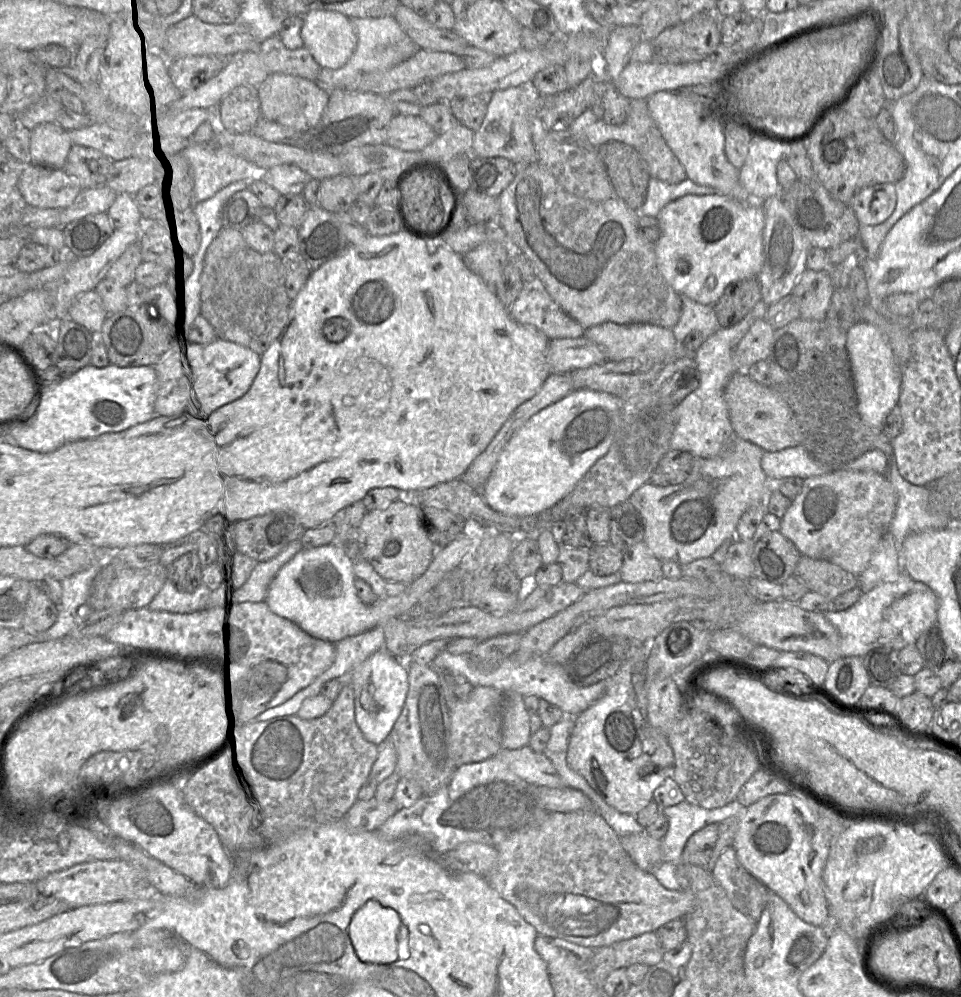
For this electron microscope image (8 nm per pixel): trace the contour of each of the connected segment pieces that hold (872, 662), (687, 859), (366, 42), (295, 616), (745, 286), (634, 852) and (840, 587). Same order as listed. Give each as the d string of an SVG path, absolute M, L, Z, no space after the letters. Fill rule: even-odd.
M878 647L862 657L870 685L891 690L891 685L901 674L899 650L889 647Z
M709 824L694 833L687 841L681 863L707 867L718 839L719 824Z
M394 16L380 18L352 18L358 43L348 62L337 69L325 69L317 77L318 85L326 91L341 89L342 80L356 75L385 70L394 67L413 55L421 48L403 30Z
M475 518L466 519L462 535L451 543L440 547L425 572L408 584L402 593L396 596L379 598L383 600L378 599L372 604L365 604L358 597L355 588L356 576L353 561L339 545L332 543L314 548L304 548L284 564L271 580L265 602L272 612L295 622L309 634L336 644L343 638L380 626L392 617L413 611L420 598L431 591L450 571L458 567L463 558L474 550L479 541L488 534L488 530L489 527L482 521Z
M745 278L729 284L713 305L718 324L729 328L740 322L762 300L757 278Z
M646 830L619 837L619 841L632 861L644 871L651 872L662 862L661 840L652 838Z
M804 555L800 557L794 575L807 585L809 592L819 593L830 600L858 587L858 576L828 560Z

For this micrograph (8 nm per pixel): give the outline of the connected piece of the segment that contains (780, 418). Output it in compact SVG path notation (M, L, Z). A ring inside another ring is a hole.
M746 371L735 372L724 389L730 422L736 435L764 452L800 445L800 431L787 403L770 386L753 380Z

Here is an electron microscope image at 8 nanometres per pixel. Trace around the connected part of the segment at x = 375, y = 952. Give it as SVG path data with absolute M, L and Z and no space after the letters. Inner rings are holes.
M375 900L366 902L352 917L348 927L350 940L357 956L366 963L389 964L395 962L402 955L402 946L405 943L403 922L398 919L398 914L389 907L382 906Z

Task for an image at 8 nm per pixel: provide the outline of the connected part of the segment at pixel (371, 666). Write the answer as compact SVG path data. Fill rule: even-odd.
M384 649L377 650L353 668L347 675L355 694L356 722L372 743L379 745L388 738L405 704L409 691L406 658L393 656Z

